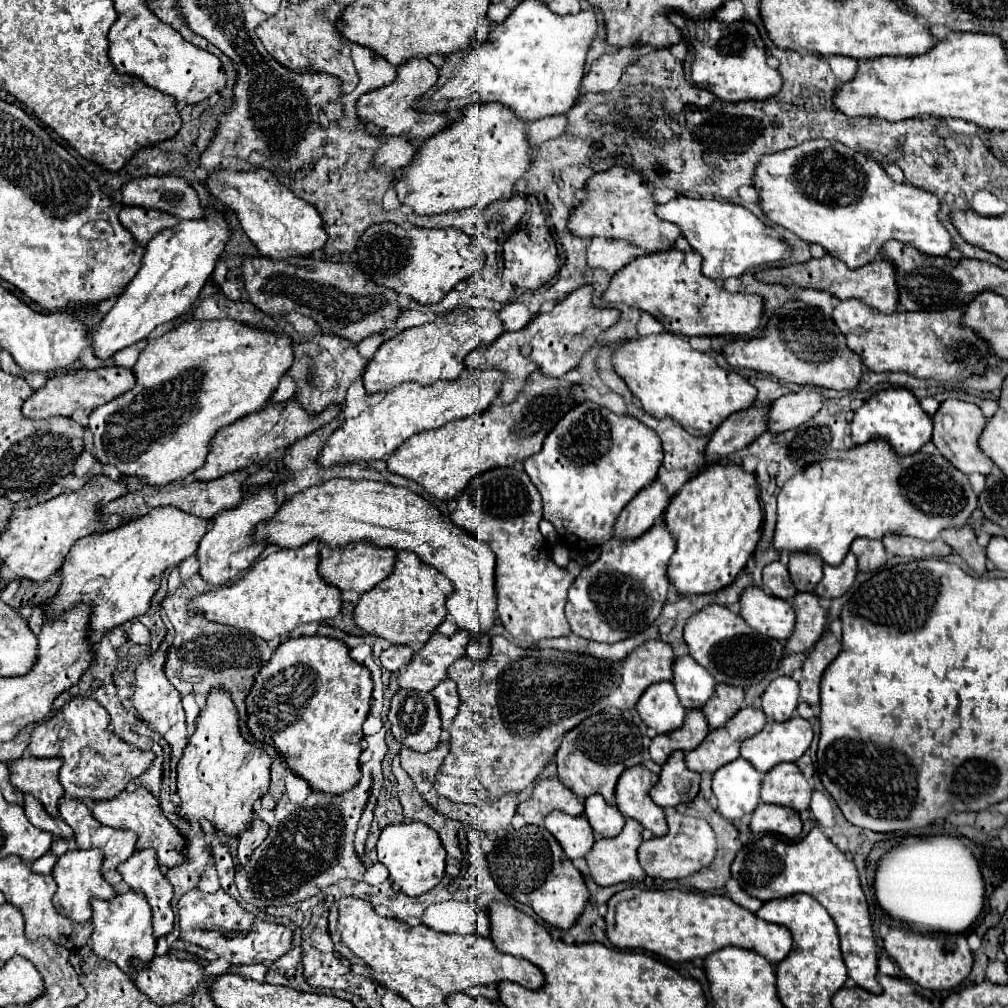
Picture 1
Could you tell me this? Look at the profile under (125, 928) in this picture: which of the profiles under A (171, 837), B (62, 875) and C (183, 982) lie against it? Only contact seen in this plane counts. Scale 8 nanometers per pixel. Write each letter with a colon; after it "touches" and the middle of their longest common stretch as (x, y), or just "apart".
A: apart
B: touches (99, 899)
C: touches (149, 962)

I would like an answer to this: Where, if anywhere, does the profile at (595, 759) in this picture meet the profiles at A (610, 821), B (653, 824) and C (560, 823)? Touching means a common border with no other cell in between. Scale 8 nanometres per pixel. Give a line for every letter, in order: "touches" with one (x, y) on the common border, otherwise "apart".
A: touches (600, 796)
B: touches (619, 778)
C: apart

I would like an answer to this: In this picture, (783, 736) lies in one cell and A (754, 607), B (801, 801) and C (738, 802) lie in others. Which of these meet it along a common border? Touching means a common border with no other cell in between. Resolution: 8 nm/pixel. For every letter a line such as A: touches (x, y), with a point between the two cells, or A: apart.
A: apart
B: touches (778, 765)
C: touches (751, 764)

